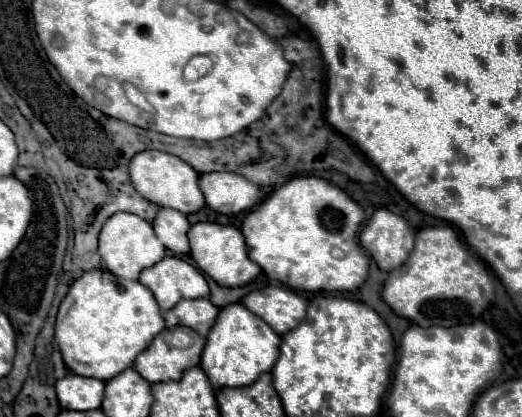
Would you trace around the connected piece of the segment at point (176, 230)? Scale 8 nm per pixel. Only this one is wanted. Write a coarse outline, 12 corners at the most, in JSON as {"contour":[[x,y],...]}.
{"contour":[[161,207],[153,221],[157,239],[177,255],[189,253],[189,221]]}

